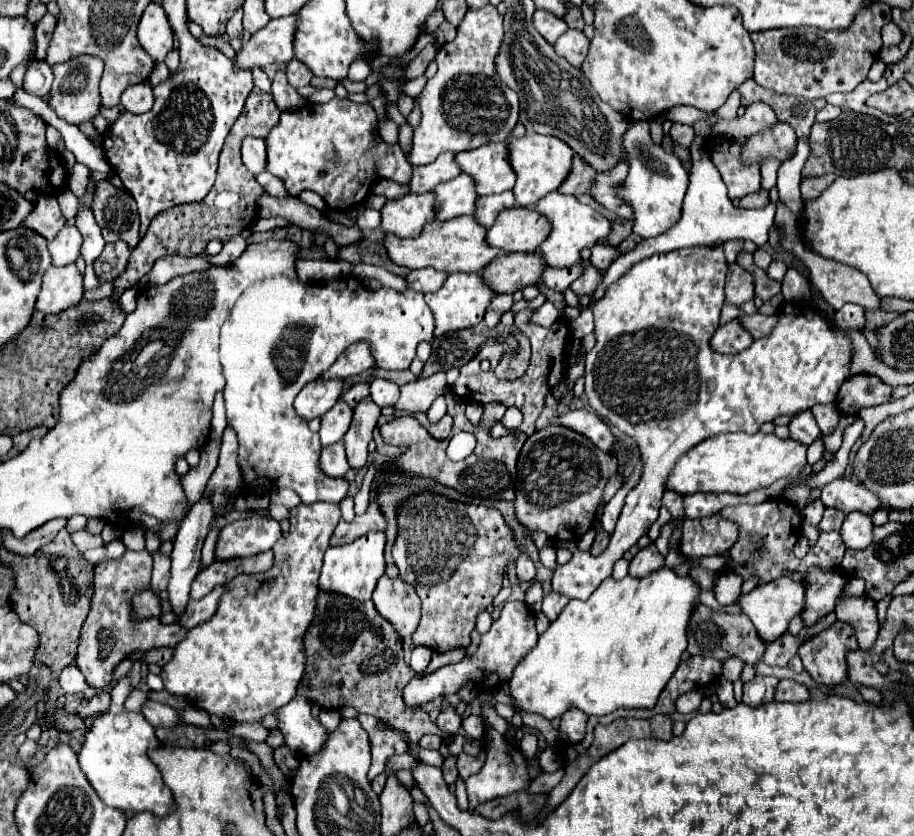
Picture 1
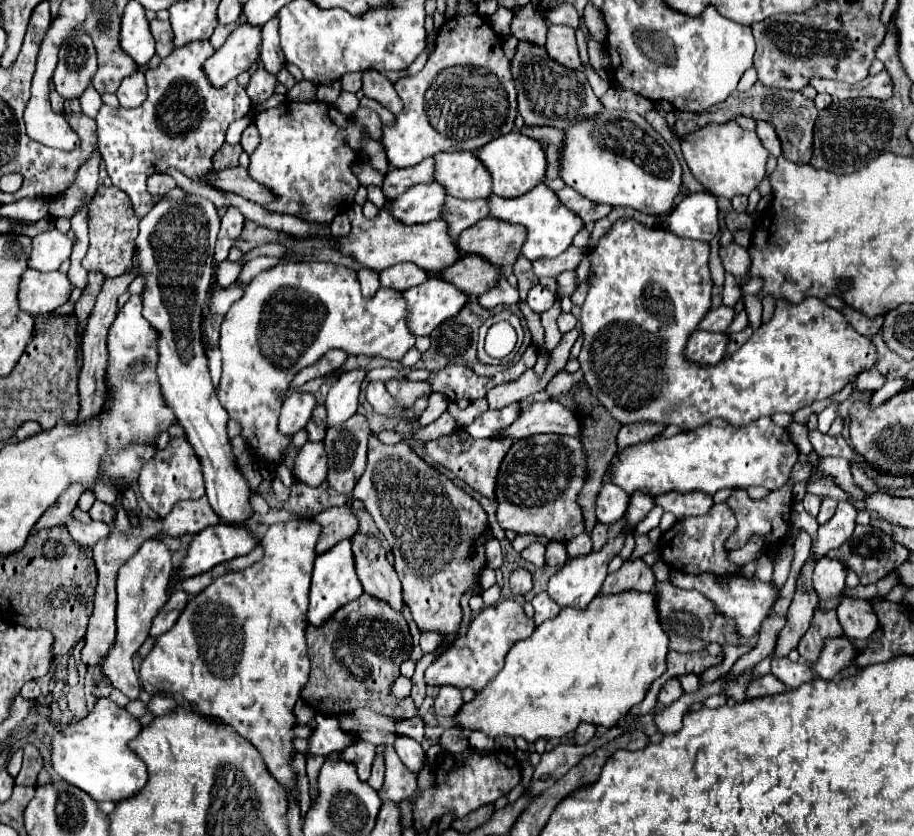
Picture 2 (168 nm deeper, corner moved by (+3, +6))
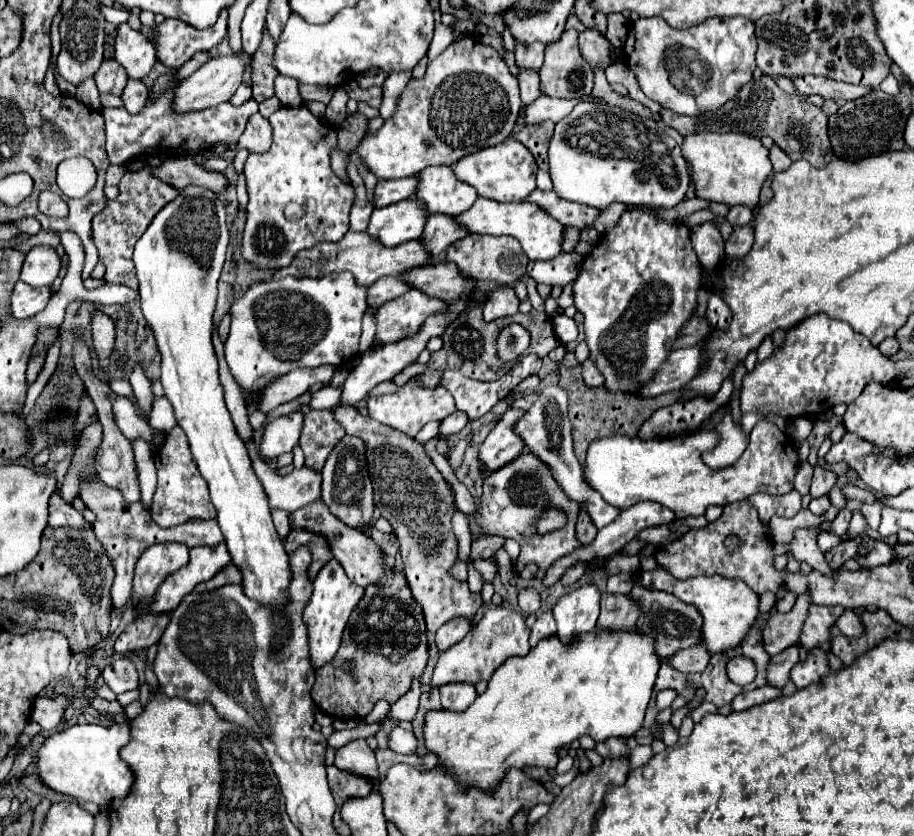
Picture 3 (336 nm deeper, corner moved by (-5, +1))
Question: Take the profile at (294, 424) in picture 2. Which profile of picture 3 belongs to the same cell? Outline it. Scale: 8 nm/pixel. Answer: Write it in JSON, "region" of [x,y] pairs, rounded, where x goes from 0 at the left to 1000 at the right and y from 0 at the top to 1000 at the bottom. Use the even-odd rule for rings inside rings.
{"region":[[[319,493],[293,505],[289,510],[289,519],[282,533],[284,550],[293,553],[311,541],[317,541],[326,531],[328,512],[330,512],[330,493]]]}

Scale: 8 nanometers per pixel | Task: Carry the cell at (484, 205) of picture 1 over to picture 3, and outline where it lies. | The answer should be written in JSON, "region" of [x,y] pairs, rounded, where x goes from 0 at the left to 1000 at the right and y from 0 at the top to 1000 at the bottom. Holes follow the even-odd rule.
{"region":[[[475,256],[468,258],[464,278],[460,282],[460,289],[464,292],[466,301],[470,304],[470,309],[481,311],[486,299],[497,289],[512,282],[512,278],[508,273],[501,273],[501,268],[497,266],[495,258],[484,258],[484,256]]]}

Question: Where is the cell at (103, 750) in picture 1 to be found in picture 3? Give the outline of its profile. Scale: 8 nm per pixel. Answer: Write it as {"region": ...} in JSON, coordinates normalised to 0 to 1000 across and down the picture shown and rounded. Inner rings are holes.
{"region":[[[83,866],[74,873],[66,873],[55,878],[44,897],[39,900],[39,926],[46,938],[53,943],[79,952],[85,959],[105,959],[107,964],[116,964],[125,955],[133,955],[142,947],[147,938],[147,926],[138,916],[138,911],[131,907],[131,895],[142,885],[142,871],[140,866],[123,866],[123,868],[109,868],[109,866]]]}

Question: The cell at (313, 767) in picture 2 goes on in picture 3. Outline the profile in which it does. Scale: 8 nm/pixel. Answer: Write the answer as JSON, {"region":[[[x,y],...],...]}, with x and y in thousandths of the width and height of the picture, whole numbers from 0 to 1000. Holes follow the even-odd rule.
{"region":[[[359,916],[359,935],[361,935],[363,952],[368,957],[370,971],[372,971],[379,955],[396,955],[396,952],[403,952],[407,947],[405,933],[392,931],[392,928],[381,926],[381,923],[372,923],[368,916]]]}

